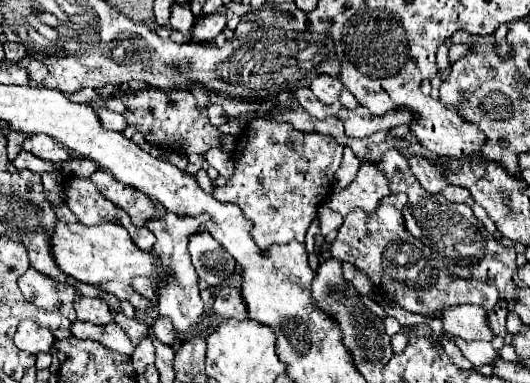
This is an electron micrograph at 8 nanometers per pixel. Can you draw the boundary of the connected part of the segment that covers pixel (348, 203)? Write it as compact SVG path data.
M362 163L356 179L342 191L334 193L332 199L326 201L326 205L342 215L354 209L364 209L366 213L372 213L376 211L376 203L386 195L390 195L390 189L384 173L370 163Z

